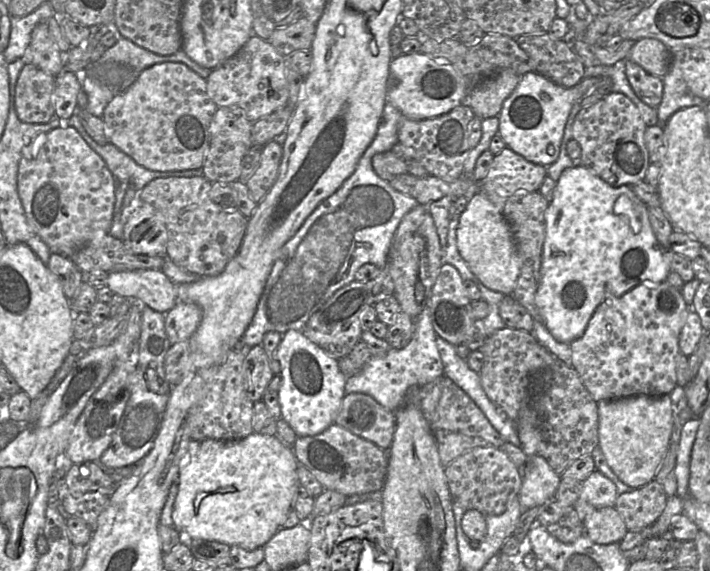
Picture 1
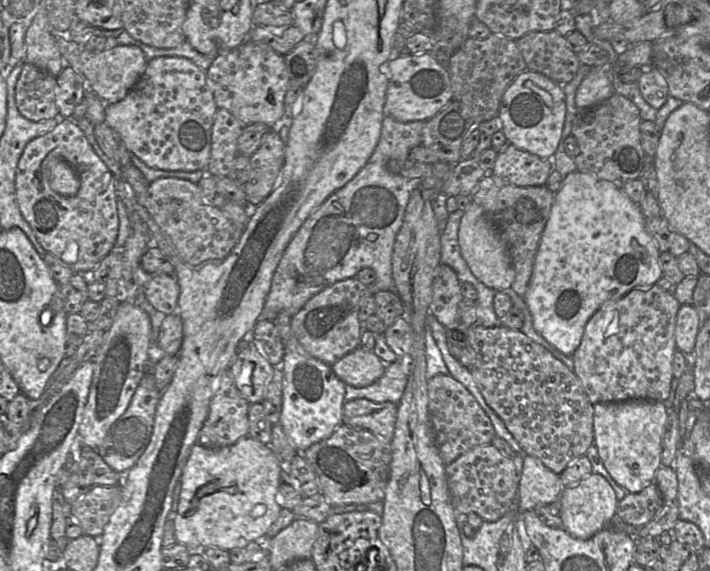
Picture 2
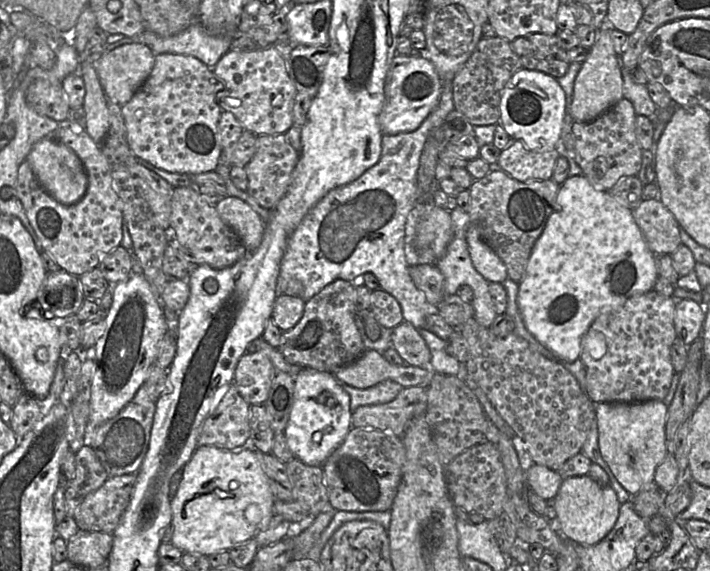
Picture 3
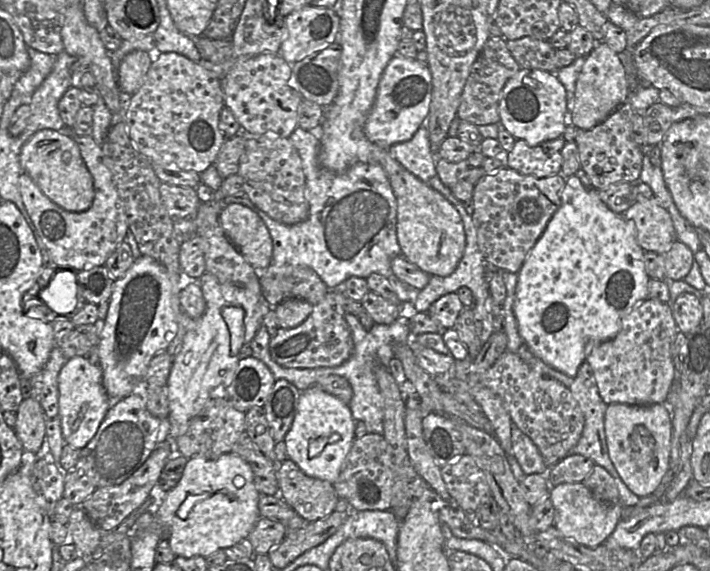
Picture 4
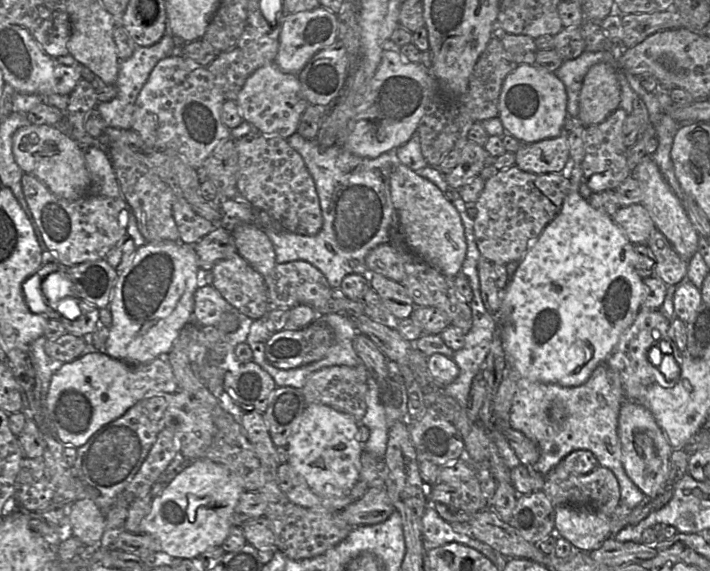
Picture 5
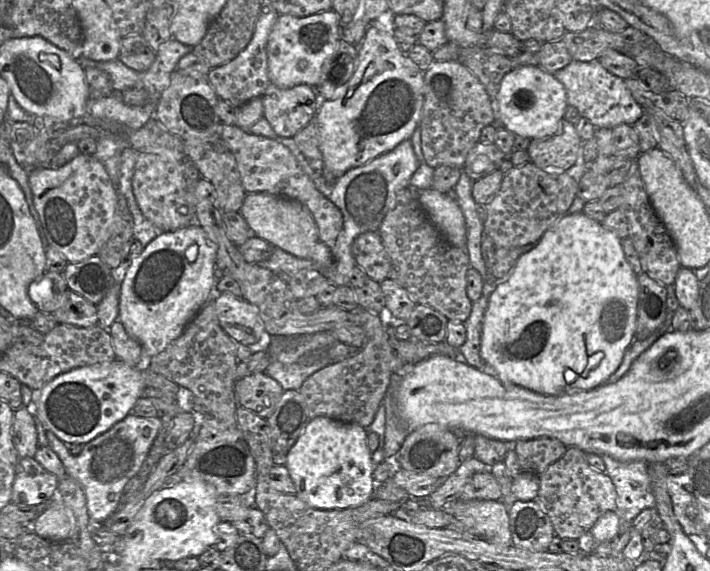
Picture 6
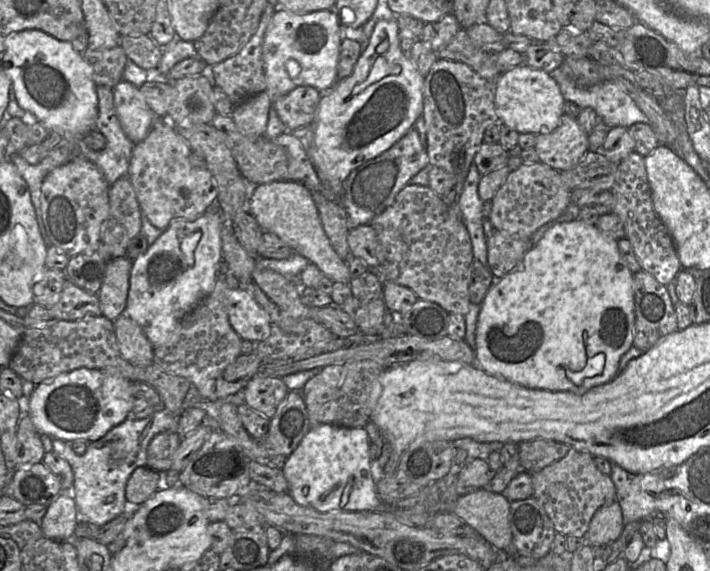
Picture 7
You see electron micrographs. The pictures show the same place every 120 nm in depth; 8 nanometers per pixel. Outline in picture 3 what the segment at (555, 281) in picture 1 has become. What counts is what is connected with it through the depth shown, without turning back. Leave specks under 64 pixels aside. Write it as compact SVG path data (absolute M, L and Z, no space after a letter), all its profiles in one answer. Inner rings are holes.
M585 175L569 176L558 190L552 213L546 225L536 240L525 274L519 282L517 303L526 329L546 348L567 362L581 359L586 368L586 394L595 403L635 403L648 400L663 400L670 389L673 374L671 362L671 346L677 337L674 326L674 312L676 300L671 296L664 296L653 287L658 279L658 271L654 253L648 248L643 233L634 220L633 209L625 206L608 191L598 189Z

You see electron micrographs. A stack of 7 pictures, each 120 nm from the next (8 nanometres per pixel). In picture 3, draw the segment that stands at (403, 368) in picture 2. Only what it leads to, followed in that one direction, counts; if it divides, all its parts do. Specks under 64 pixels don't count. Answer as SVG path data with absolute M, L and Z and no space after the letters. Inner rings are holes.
M390 380L381 381L366 389L354 388L341 381L339 383L349 395L351 412L354 412L360 406L386 404L395 399L404 388Z

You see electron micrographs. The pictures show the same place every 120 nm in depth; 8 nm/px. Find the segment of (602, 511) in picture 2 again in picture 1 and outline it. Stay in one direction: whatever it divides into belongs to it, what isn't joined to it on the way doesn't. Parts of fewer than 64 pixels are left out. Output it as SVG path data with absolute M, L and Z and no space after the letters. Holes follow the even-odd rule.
M595 470L582 482L580 496L573 507L582 521L595 508L614 507L617 496L613 482Z

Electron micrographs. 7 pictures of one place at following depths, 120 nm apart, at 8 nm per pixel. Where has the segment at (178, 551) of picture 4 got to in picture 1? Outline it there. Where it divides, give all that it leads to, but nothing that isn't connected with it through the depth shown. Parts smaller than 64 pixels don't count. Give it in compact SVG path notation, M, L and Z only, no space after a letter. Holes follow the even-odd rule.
M252 433L249 436L234 440L221 441L206 439L202 441L191 440L188 445L186 458L178 472L178 493L174 502L172 520L178 532L186 532L192 539L204 539L227 544L228 546L239 546L246 550L263 548L263 546L273 537L273 535L283 528L287 515L292 510L292 501L298 485L297 468L298 461L292 448L285 445L276 435L269 436Z

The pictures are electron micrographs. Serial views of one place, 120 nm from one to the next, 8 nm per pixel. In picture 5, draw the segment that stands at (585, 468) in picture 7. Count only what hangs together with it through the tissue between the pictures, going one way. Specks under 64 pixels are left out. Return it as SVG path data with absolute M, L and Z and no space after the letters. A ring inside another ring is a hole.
M598 465L585 475L559 478L552 470L545 477L543 491L554 507L587 508L611 517L620 504L620 488L613 472Z

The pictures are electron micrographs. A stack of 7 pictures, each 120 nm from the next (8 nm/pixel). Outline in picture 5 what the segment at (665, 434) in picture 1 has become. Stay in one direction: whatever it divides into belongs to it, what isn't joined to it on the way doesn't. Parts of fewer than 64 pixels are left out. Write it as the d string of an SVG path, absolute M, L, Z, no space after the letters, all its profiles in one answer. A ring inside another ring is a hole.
M624 401L619 410L618 436L626 474L646 497L653 499L666 484L673 451L664 432L644 405L638 401Z

